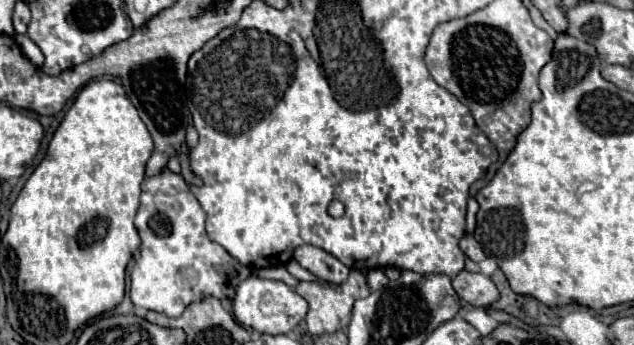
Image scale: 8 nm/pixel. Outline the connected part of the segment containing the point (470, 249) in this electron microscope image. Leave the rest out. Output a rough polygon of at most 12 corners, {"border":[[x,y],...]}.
{"border":[[473,235],[461,239],[461,249],[475,263],[485,259]]}

